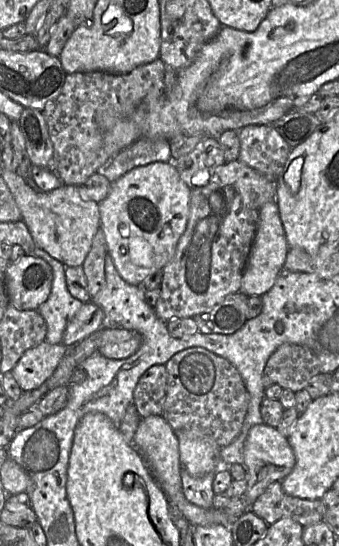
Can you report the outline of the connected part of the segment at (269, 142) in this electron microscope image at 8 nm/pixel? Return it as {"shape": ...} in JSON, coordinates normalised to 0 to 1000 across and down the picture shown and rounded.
{"shape":[[[732,229],[702,238],[705,293],[785,328],[814,333],[858,278],[855,267],[799,229]]]}

